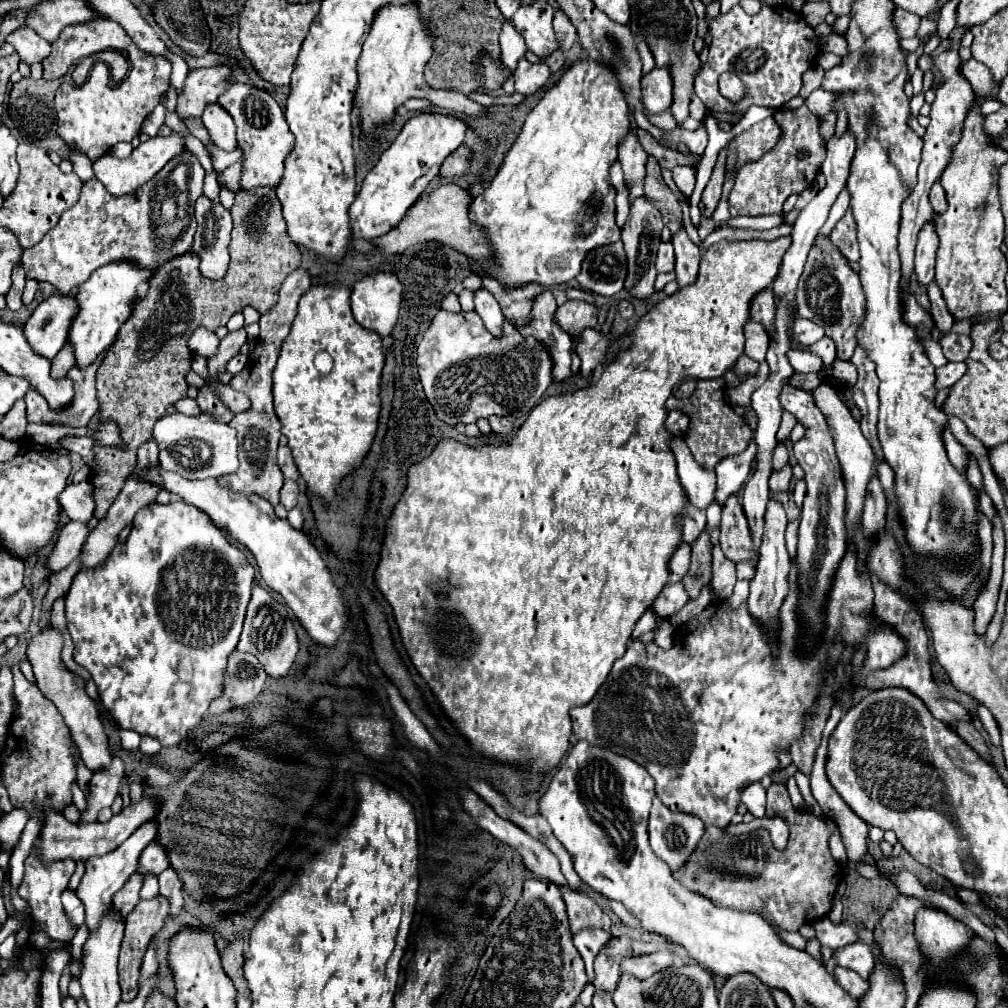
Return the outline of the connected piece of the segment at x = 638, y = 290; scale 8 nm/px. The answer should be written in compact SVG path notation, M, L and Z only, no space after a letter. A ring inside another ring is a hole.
M638 197L630 207L628 221L622 229L622 243L624 243L624 251L628 259L628 275L624 281L624 289L636 299L648 299L654 293L654 279L656 279L654 261L656 261L662 229L664 229L664 223L662 223L660 211L652 203L648 203L646 197Z

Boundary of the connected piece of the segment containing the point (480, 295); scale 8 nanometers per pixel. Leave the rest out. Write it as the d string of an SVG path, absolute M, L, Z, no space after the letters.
M480 289L474 293L474 303L476 303L476 313L482 317L484 327L494 335L494 337L502 337L502 323L504 323L504 315L500 311L500 305L496 303L496 299L486 291Z

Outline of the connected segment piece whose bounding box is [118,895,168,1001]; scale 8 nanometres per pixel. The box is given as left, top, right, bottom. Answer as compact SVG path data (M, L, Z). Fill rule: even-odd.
M160 895L152 901L140 901L134 911L126 917L126 931L120 947L120 957L118 957L118 975L120 975L120 989L122 989L122 1001L132 1001L138 993L138 977L140 977L140 965L142 957L146 953L146 947L150 939L162 929L164 921L168 917L168 901Z

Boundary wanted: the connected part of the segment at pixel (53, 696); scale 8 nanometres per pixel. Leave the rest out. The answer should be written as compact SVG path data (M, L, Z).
M48 625L46 629L42 629L38 635L34 635L28 643L26 655L28 661L32 665L34 677L36 677L36 685L38 689L44 693L44 697L48 701L54 703L54 707L58 709L58 713L64 717L64 723L70 729L70 735L74 739L74 743L80 749L80 757L84 761L84 765L96 773L100 767L108 765L112 759L112 749L108 745L108 739L104 735L104 727L100 721L100 713L94 705L94 701L86 695L84 691L84 681L82 677L78 677L76 673L68 671L66 665L62 663L62 647L64 647L64 639L62 639L62 631L54 625Z

